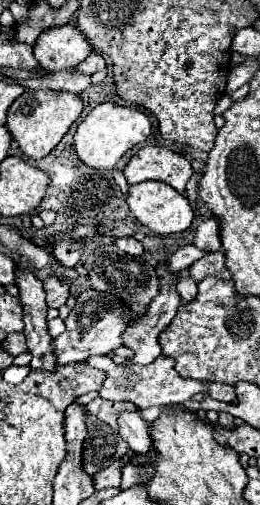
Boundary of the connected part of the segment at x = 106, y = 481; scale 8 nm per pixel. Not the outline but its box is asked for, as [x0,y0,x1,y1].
[93,459,125,489]

